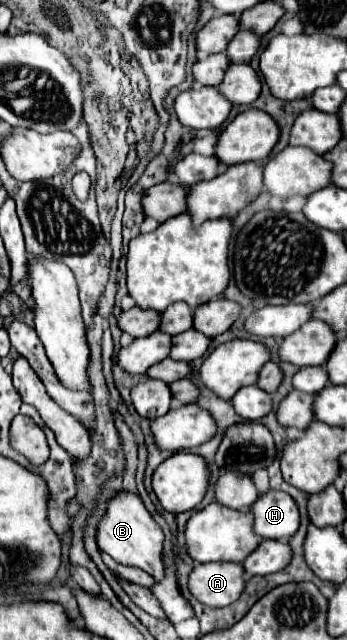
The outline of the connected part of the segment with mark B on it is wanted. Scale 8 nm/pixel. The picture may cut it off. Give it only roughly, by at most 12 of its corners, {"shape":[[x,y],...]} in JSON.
{"shape":[[118,493],[98,527],[116,563],[164,577],[164,533],[140,497]]}

